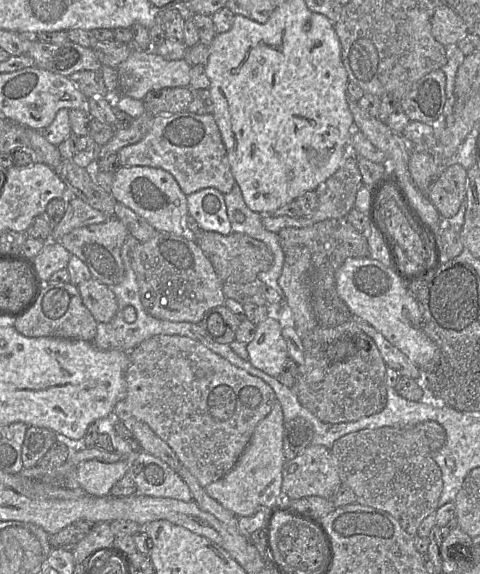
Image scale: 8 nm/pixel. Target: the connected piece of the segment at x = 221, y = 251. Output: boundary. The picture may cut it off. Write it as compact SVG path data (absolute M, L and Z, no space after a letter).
M202 229L195 234L196 243L208 257L222 282L253 282L257 280L260 272L268 270L273 264L273 254L268 245L246 234L232 232L229 235L222 235Z

